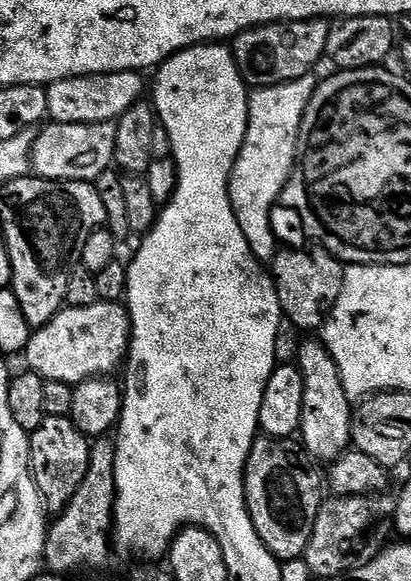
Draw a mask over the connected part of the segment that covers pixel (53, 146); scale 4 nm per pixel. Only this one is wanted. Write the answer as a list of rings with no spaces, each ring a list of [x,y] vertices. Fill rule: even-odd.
[[[50,122],[37,131],[34,151],[30,153],[33,173],[53,182],[88,182],[94,184],[105,170],[114,166],[116,152],[116,125],[60,124]]]

